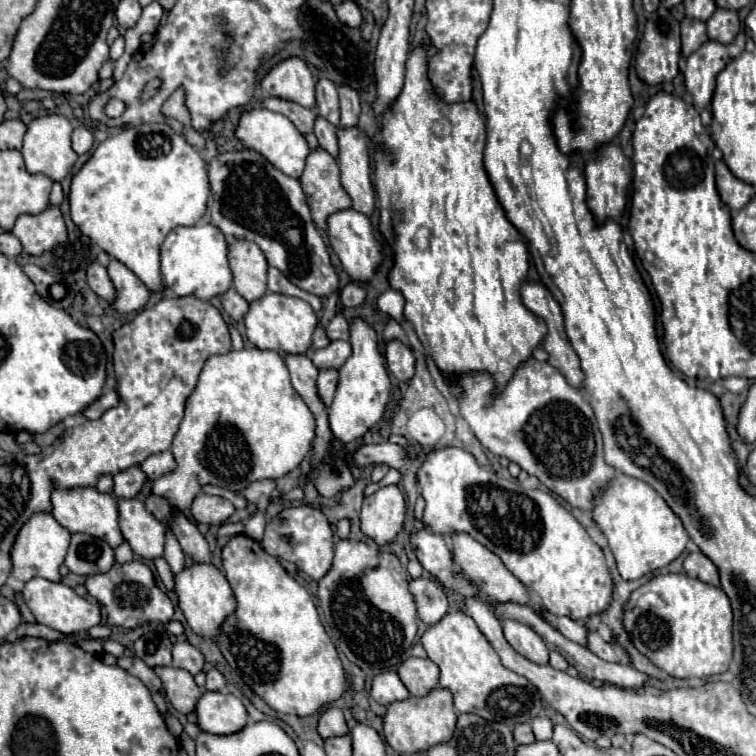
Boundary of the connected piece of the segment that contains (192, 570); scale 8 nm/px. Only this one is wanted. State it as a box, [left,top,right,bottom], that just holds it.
[175,565,237,639]

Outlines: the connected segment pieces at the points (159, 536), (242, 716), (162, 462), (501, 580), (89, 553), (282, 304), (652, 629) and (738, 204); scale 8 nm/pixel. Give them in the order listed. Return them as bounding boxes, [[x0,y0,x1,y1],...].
[[119,499,165,561],[195,693,247,735],[141,451,175,479],[453,533,531,605],[65,533,115,577],[245,293,319,355],[623,573,733,679],[715,161,755,211]]

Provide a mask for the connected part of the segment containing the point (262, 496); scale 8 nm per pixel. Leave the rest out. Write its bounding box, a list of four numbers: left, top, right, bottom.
[245,481,275,511]

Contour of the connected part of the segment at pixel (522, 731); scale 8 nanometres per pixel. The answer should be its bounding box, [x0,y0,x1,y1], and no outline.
[513,723,535,745]

